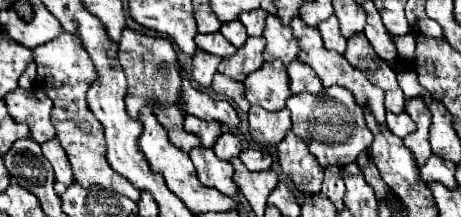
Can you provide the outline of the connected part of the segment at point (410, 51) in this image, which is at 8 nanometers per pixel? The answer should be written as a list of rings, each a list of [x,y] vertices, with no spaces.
[[[404,35],[404,37],[392,37],[394,45],[396,45],[396,51],[398,51],[398,57],[404,59],[404,61],[412,61],[414,59],[414,49],[416,49],[416,43],[414,43],[414,35]]]

